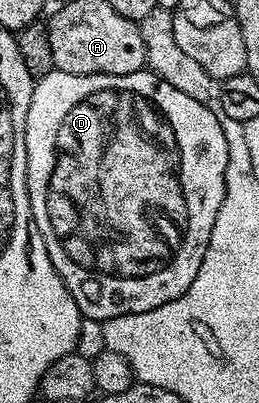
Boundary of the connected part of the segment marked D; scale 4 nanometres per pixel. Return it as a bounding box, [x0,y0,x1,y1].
[25,68,229,323]

